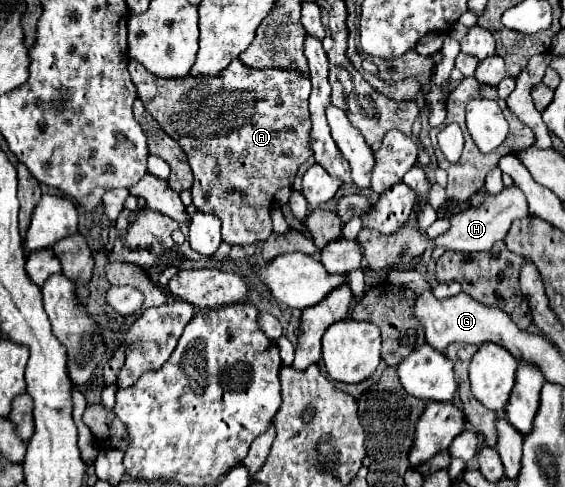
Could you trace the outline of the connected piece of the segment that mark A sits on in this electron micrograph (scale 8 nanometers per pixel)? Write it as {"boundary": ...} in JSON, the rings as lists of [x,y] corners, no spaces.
{"boundary":[[[239,59],[231,61],[219,77],[193,79],[187,75],[181,79],[159,79],[135,61],[129,61],[129,73],[145,109],[155,117],[161,129],[181,145],[187,155],[193,171],[193,205],[199,211],[213,213],[221,219],[221,233],[225,243],[251,245],[265,241],[273,233],[269,211],[275,191],[281,187],[291,187],[299,165],[311,157],[311,117],[307,101],[311,93],[309,75],[299,69],[251,69]]]}

